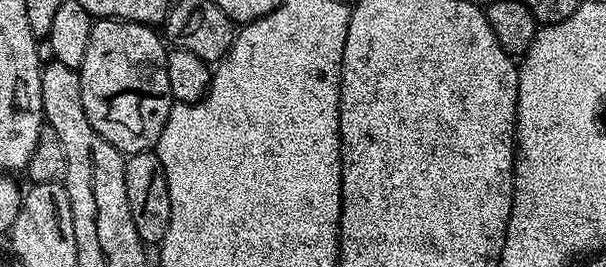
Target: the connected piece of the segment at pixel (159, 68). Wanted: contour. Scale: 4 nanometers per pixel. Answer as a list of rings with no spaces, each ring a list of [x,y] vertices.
[[[118,18],[93,21],[86,60],[78,71],[86,120],[125,156],[155,147],[174,105],[166,42],[152,30],[143,22],[121,22]]]

